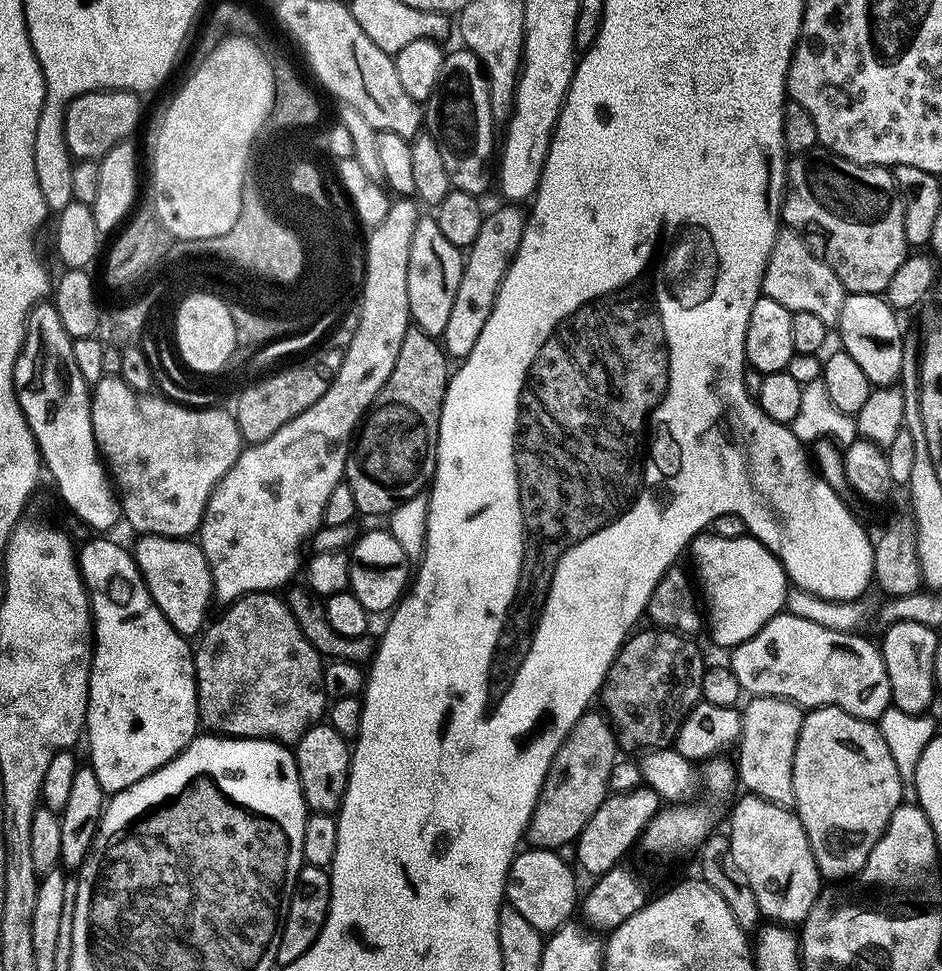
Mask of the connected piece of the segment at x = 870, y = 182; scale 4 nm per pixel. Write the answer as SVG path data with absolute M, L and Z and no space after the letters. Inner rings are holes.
M813 150L804 155L793 155L788 161L788 187L784 197L784 210L782 220L791 231L796 232L807 244L810 250L822 262L826 262L826 266L830 266L830 270L834 270L834 274L838 274L838 278L842 282L845 293L858 296L884 296L887 293L890 282L894 282L894 274L898 274L898 270L902 270L902 266L908 261L910 249L908 239L906 238L906 214L904 213L904 198L900 194L900 188L896 185L895 175L889 169L875 168L874 166L866 166L865 164L855 164L849 160L843 160L840 156L834 155L833 152L827 150Z

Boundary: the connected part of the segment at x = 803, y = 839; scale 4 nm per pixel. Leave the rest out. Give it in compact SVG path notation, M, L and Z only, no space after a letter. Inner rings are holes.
M751 794L740 797L732 812L730 831L734 859L749 879L767 921L785 926L803 925L824 892L824 879L818 870L810 838L793 809Z

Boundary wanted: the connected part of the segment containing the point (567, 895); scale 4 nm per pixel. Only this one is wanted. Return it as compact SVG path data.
M530 848L517 855L508 871L507 903L518 910L534 930L545 934L558 931L575 917L572 916L575 912L577 915L578 901L582 896L582 892L576 889L576 876L571 866L560 856L563 855L556 850Z

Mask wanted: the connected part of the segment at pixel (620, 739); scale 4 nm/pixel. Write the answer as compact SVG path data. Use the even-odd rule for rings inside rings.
M656 626L649 629L629 636L598 697L616 731L617 745L628 754L660 752L673 747L686 718L704 699L706 663L703 650L695 644L697 641Z

